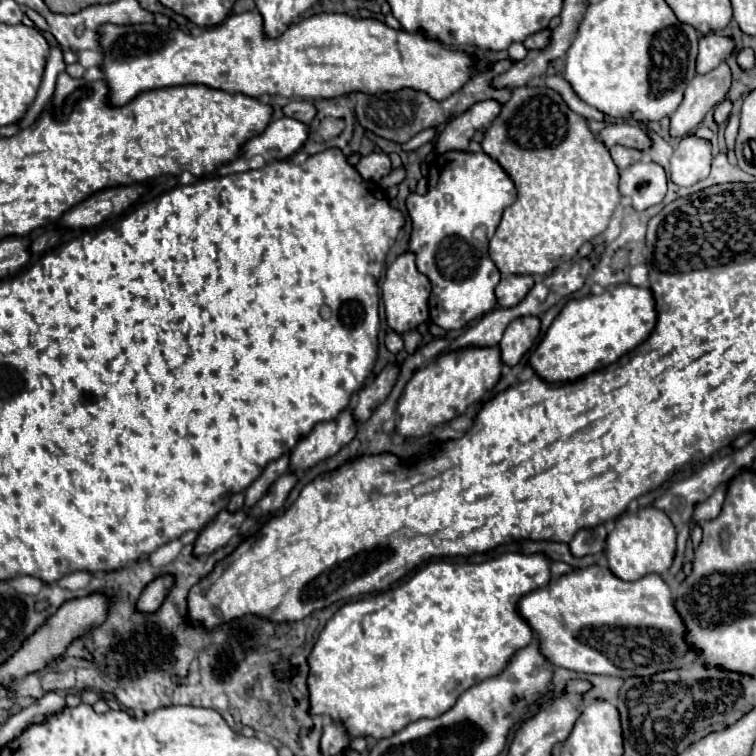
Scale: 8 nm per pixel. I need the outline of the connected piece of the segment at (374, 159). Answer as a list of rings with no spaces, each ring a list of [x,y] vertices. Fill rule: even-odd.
[[[372,153],[372,155],[362,157],[358,161],[356,169],[364,179],[380,181],[382,177],[386,177],[392,171],[392,165],[390,165],[390,159],[386,153]]]

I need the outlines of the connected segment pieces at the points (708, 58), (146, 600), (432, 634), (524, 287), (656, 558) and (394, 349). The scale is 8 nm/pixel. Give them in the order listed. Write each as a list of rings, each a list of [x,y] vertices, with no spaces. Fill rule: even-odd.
[[[712,33],[712,35],[700,37],[698,47],[700,47],[700,51],[698,51],[698,61],[696,61],[696,71],[708,73],[710,69],[714,69],[722,61],[726,61],[730,55],[734,55],[736,41],[732,37]]]
[[[162,575],[154,579],[138,599],[140,611],[156,611],[164,601],[164,595],[168,593],[168,587],[172,587],[172,575]]]
[[[504,553],[500,557],[482,561],[482,563],[474,563],[474,565],[458,565],[458,563],[448,563],[448,561],[434,561],[428,563],[424,567],[420,567],[412,577],[408,577],[406,581],[400,581],[396,587],[382,591],[378,595],[372,595],[368,599],[358,599],[352,603],[342,605],[326,623],[326,627],[322,629],[312,655],[310,655],[310,675],[308,675],[308,687],[310,687],[310,705],[312,705],[312,713],[316,715],[330,715],[336,721],[342,721],[348,727],[348,733],[352,737],[372,737],[372,739],[380,739],[380,737],[388,737],[394,735],[396,731],[404,729],[406,725],[420,721],[420,719],[432,719],[432,717],[440,717],[442,713],[446,713],[448,709],[454,707],[456,699],[470,689],[472,685],[498,675],[506,665],[508,659],[522,647],[526,647],[532,637],[534,631],[532,627],[520,617],[518,613],[518,603],[524,595],[528,595],[530,591],[536,591],[540,587],[546,587],[550,583],[550,565],[552,561],[544,555],[544,553],[534,553],[534,555],[522,555],[522,553]]]
[[[508,275],[498,283],[496,299],[502,307],[514,307],[526,297],[532,285],[534,285],[534,277],[530,275]]]
[[[644,507],[636,513],[622,515],[614,531],[606,539],[606,559],[610,571],[624,581],[638,581],[648,573],[664,573],[670,569],[676,557],[676,529],[664,511],[656,507]]]
[[[390,331],[390,333],[386,335],[386,347],[388,347],[388,351],[390,351],[390,353],[400,353],[400,351],[404,349],[404,343],[402,343],[402,337],[400,337],[398,333]]]

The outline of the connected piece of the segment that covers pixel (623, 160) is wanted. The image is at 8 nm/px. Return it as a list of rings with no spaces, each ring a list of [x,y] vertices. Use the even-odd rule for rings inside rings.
[[[616,145],[616,147],[610,147],[610,155],[614,159],[614,163],[618,165],[618,169],[626,169],[628,165],[640,161],[644,157],[642,151],[638,149],[632,149],[632,147],[622,147],[622,145]]]

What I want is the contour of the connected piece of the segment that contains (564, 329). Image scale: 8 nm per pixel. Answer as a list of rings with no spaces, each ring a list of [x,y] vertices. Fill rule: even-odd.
[[[624,283],[606,289],[602,295],[572,299],[564,305],[544,339],[532,351],[530,365],[542,379],[552,383],[580,379],[592,371],[608,367],[644,343],[654,331],[656,321],[656,301],[648,287]]]

